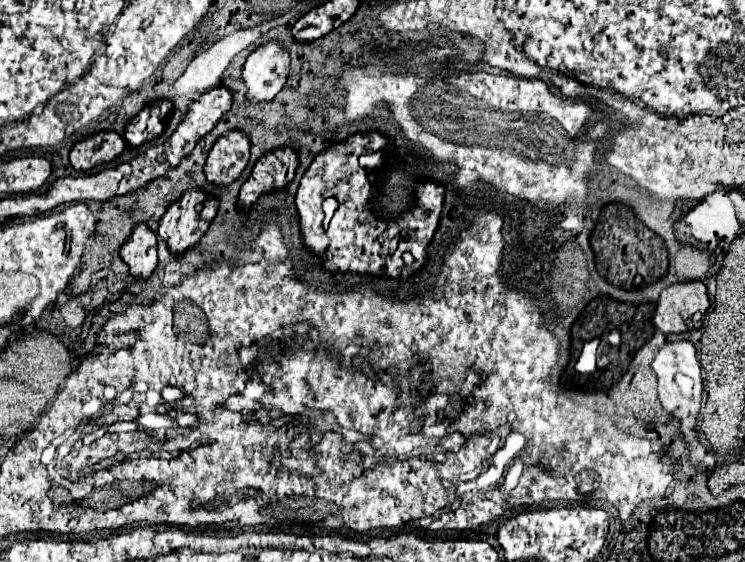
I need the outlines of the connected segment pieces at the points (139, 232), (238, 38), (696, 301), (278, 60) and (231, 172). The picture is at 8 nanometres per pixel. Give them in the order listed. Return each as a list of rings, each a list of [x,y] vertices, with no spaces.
[[[139,224],[127,244],[121,248],[121,258],[129,266],[131,276],[149,278],[157,266],[157,236],[145,224]]]
[[[249,28],[249,30],[237,30],[237,32],[233,32],[231,36],[227,36],[227,38],[223,38],[223,40],[219,40],[219,42],[215,42],[211,48],[207,48],[205,52],[201,52],[199,56],[195,56],[191,62],[189,62],[189,66],[187,66],[187,70],[183,72],[183,76],[175,82],[175,90],[179,92],[179,94],[183,94],[183,96],[191,96],[191,98],[197,98],[201,96],[208,90],[211,90],[216,87],[228,87],[225,84],[225,76],[227,76],[227,68],[231,66],[231,62],[237,58],[237,56],[243,56],[243,52],[245,52],[245,48],[249,46],[249,44],[253,44],[259,35],[266,35],[265,31],[261,33],[259,28]]]
[[[681,282],[661,292],[653,324],[663,334],[681,334],[701,326],[709,308],[709,296],[703,282]]]
[[[269,42],[249,54],[243,66],[243,82],[247,88],[247,100],[253,104],[271,102],[287,80],[289,54],[277,44]]]
[[[241,132],[223,134],[211,148],[205,176],[211,184],[233,184],[245,170],[249,160],[249,140]]]

